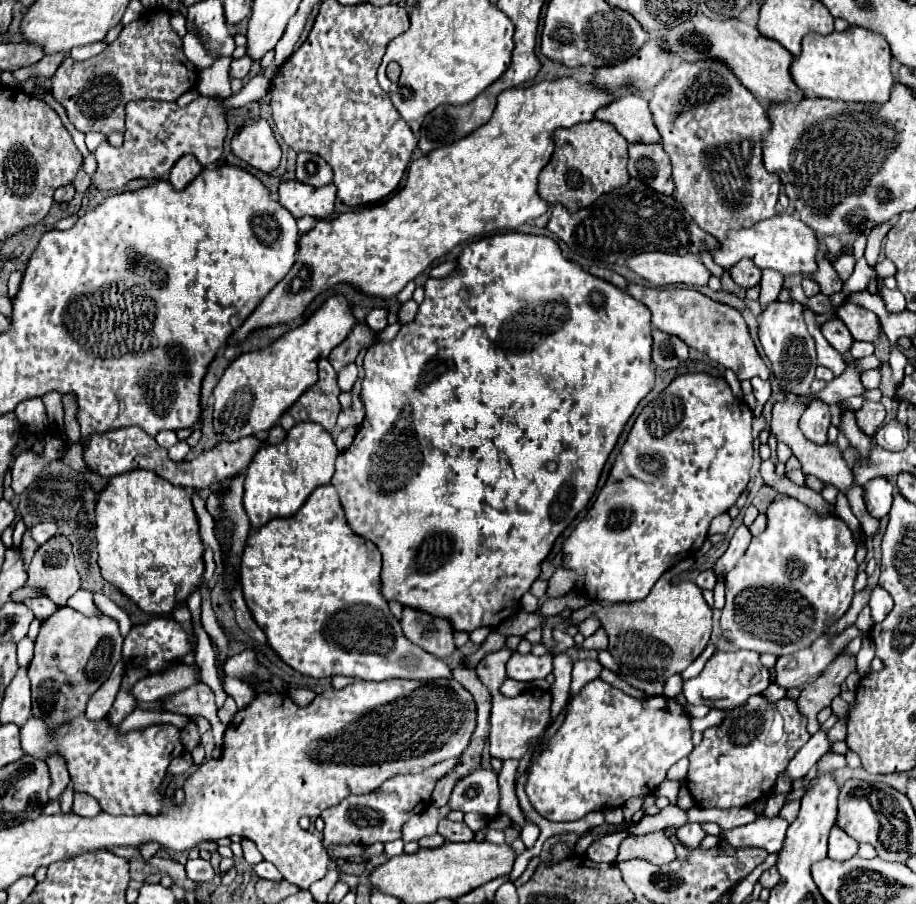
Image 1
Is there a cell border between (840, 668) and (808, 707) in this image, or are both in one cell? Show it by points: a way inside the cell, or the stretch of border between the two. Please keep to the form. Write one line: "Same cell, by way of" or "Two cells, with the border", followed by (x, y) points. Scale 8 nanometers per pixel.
Same cell, by way of (833, 672), (811, 707)

